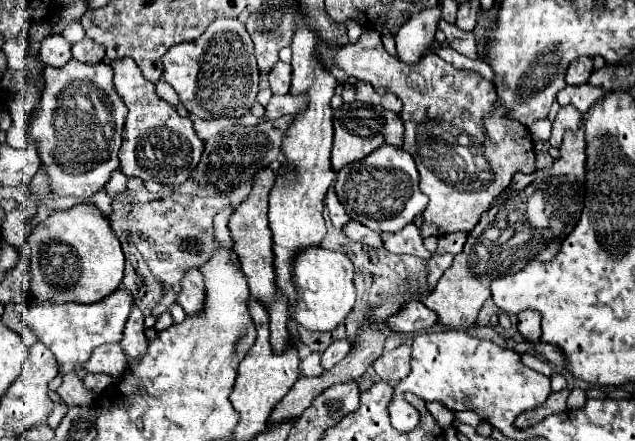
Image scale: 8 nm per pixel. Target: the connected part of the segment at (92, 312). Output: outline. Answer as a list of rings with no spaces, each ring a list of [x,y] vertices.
[[[118,289],[118,293],[112,293],[106,297],[106,301],[98,301],[94,305],[78,305],[78,303],[66,303],[66,305],[54,305],[54,303],[34,303],[30,301],[26,321],[30,329],[36,333],[38,341],[44,343],[56,357],[58,373],[76,373],[80,379],[86,375],[86,369],[82,363],[86,363],[94,351],[94,347],[104,343],[118,343],[122,339],[124,323],[132,309],[132,295],[128,291]]]

